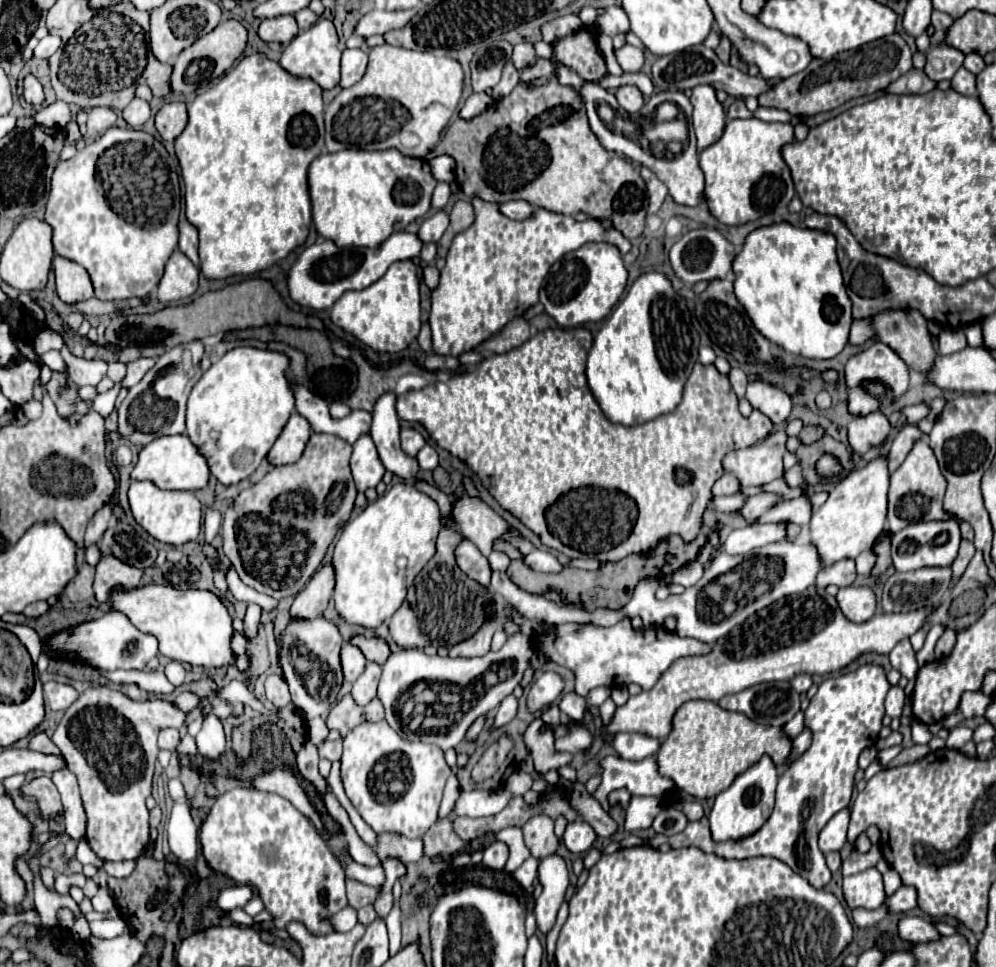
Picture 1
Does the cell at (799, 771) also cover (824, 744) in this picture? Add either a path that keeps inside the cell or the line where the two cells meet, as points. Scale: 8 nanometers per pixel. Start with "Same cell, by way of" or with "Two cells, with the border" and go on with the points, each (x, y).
Same cell, by way of (816, 772), (831, 750)

